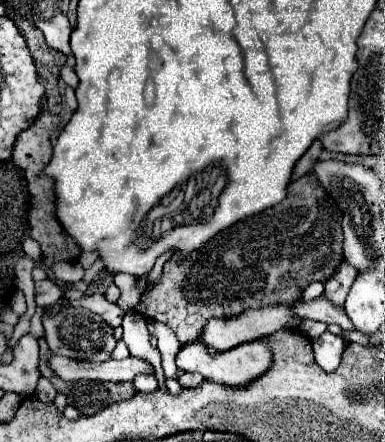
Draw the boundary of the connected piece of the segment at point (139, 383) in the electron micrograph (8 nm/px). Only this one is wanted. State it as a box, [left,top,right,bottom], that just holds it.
[133,373,157,391]

